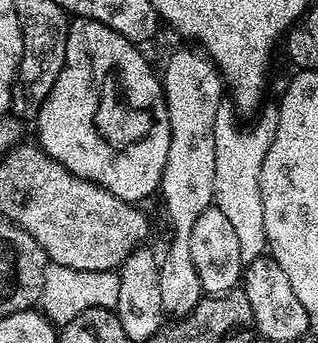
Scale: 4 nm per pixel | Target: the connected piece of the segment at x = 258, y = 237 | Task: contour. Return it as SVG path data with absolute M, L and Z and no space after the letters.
M222 104L216 114L216 184L214 206L229 220L233 233L237 235L237 249L241 251L241 260L246 264L264 257L268 249L265 232L265 212L261 208L261 164L273 136L277 132L278 113L267 110L255 126L248 130L239 130L235 119L236 111L230 105Z

